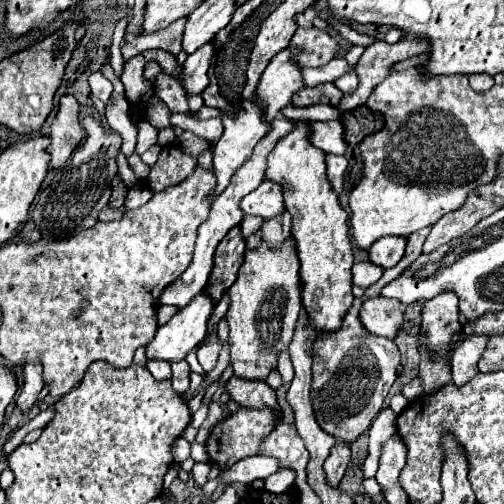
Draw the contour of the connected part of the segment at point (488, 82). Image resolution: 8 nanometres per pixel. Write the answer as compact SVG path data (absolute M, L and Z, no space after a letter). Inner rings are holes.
M474 74L474 76L468 76L468 80L476 92L486 92L490 86L494 86L494 78L486 74Z

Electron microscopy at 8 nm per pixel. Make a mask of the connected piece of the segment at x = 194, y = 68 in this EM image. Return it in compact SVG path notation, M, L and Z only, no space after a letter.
M214 42L204 44L202 48L198 48L194 54L190 54L184 62L184 90L190 92L202 92L208 84L208 68L210 68L210 60L214 56Z

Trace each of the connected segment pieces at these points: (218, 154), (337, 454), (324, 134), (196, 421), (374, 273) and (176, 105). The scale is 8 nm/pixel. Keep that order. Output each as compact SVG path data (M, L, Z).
M288 46L286 50L278 52L270 60L270 64L264 70L264 76L258 84L258 100L254 100L250 104L240 104L240 112L234 120L228 116L222 116L224 118L224 134L212 150L214 152L214 176L218 180L216 194L222 192L226 188L226 184L230 184L230 178L234 176L234 172L246 162L246 158L252 154L254 146L266 136L266 132L270 128L270 120L280 118L282 116L280 110L288 104L292 104L292 96L298 90L302 90L302 86L304 86L302 66L292 60L296 54L298 54L298 48L294 48L294 46Z
M338 442L324 462L324 474L326 474L328 486L338 488L338 484L344 476L344 470L348 466L348 460L350 460L350 446L344 442Z
M340 120L332 122L314 122L312 124L312 144L326 154L346 154L348 142L344 138L344 126Z
M203 398L201 406L198 409L198 411L192 414L192 422L190 423L190 426L198 429L205 421L208 412L209 412L209 404Z
M362 260L362 262L356 262L354 268L352 268L352 276L354 276L354 284L356 286L362 286L362 288L368 288L372 284L376 284L384 274L384 268L378 268L374 262L370 264L370 260Z
M160 72L154 80L154 94L166 102L166 106L172 112L188 112L188 102L186 102L186 92L178 84L176 78L172 78L166 72Z

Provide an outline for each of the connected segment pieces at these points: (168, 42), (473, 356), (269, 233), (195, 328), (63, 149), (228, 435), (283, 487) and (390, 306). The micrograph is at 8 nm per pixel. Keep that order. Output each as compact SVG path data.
M176 20L174 24L170 24L170 28L164 28L162 32L142 34L142 36L134 38L132 42L126 42L122 46L124 60L128 60L128 58L132 58L144 50L150 50L150 48L160 48L160 50L168 50L172 54L180 54L184 28L186 28L186 20Z
M472 334L466 336L458 348L454 348L452 354L452 374L454 374L454 384L464 386L470 378L474 378L478 370L478 360L486 350L490 336L486 334Z
M282 212L282 216L270 218L266 222L266 228L262 228L262 240L266 240L270 248L280 248L280 244L284 244L290 236L292 236L292 226L290 226L288 212Z
M206 290L198 292L190 304L180 308L170 322L156 330L156 336L146 346L146 356L166 362L182 360L188 350L196 348L206 338L214 306Z
M64 94L60 98L58 112L52 122L50 130L50 146L48 152L52 156L50 168L60 168L76 150L76 146L82 142L84 132L78 120L80 104L72 94Z
M242 408L238 410L236 414L232 414L230 418L222 420L212 432L210 432L210 438L208 438L208 456L214 464L218 464L222 470L230 468L234 462L246 458L246 456L256 456L258 454L258 446L262 442L262 438L266 434L270 434L276 426L276 414L270 412L270 408L264 408L264 410L248 410L248 408Z
M280 468L276 474L268 476L264 482L266 482L266 490L268 492L284 494L286 490L292 488L294 480L296 480L296 470L294 468Z
M370 298L362 306L362 326L376 336L396 340L404 326L404 306L394 298Z

